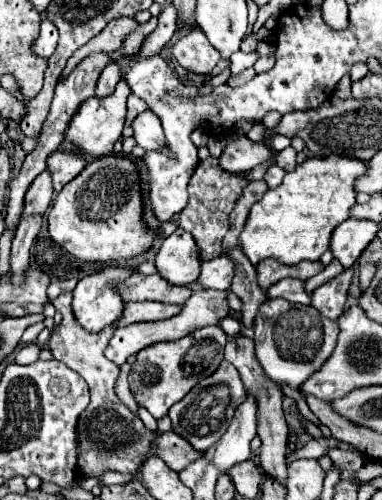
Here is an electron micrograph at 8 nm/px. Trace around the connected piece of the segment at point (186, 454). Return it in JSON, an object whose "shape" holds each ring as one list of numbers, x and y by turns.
{"shape":[[168,431,168,433,160,433,160,437,158,437,156,445,154,445,154,453,150,453,150,455,162,457,174,471,180,471,186,465,194,463,204,453,196,451,188,441,184,441,174,431]]}

